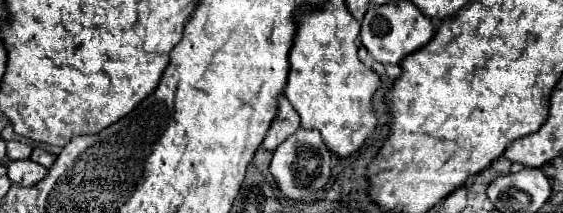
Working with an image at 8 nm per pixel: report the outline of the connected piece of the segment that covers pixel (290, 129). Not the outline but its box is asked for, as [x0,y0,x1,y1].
[263,96,299,152]

